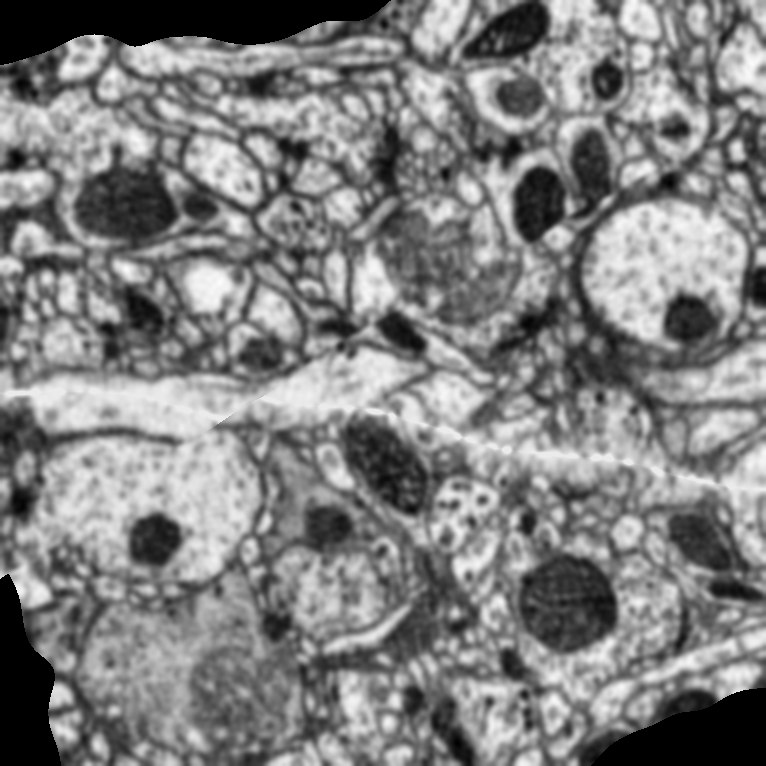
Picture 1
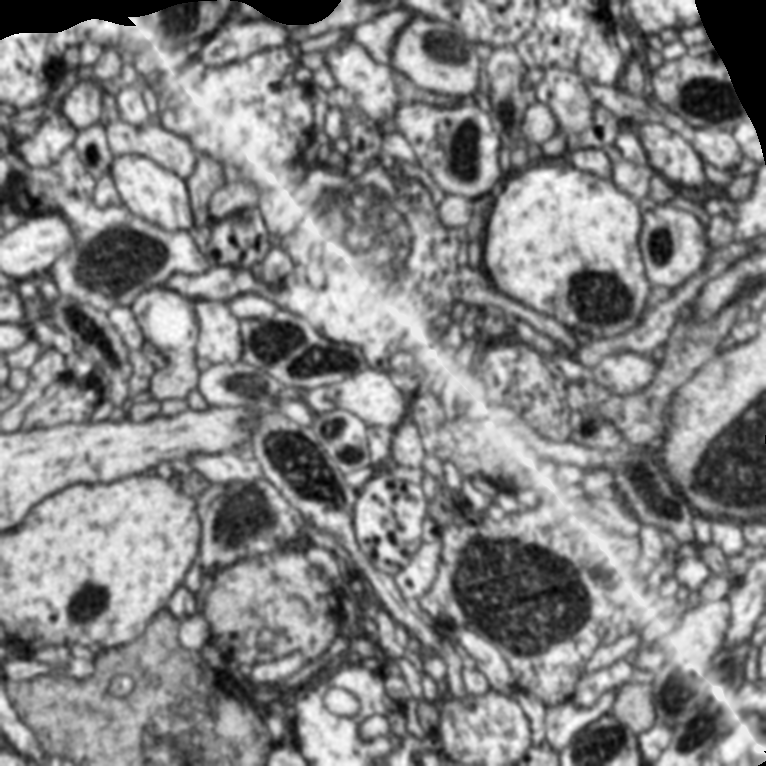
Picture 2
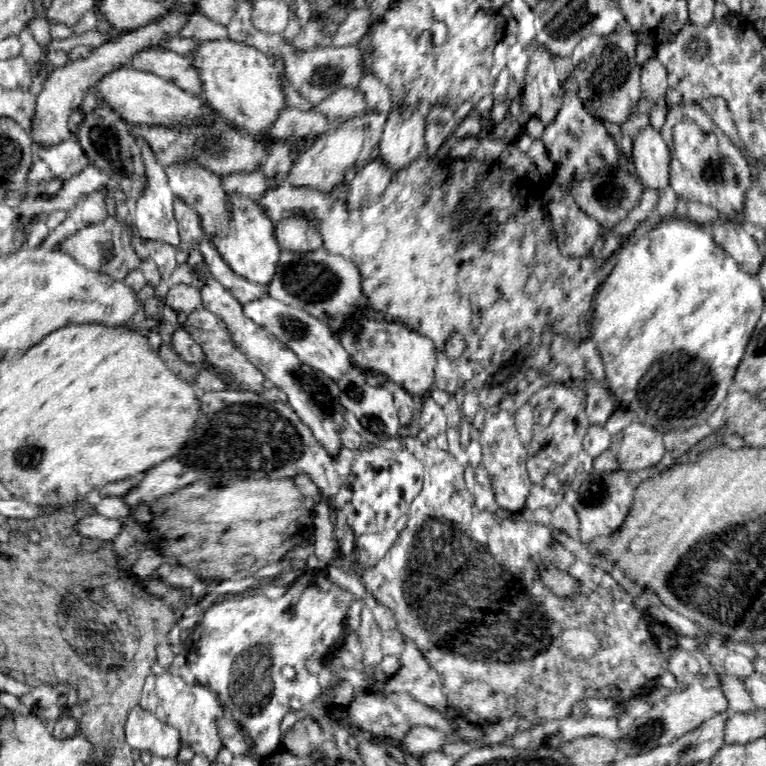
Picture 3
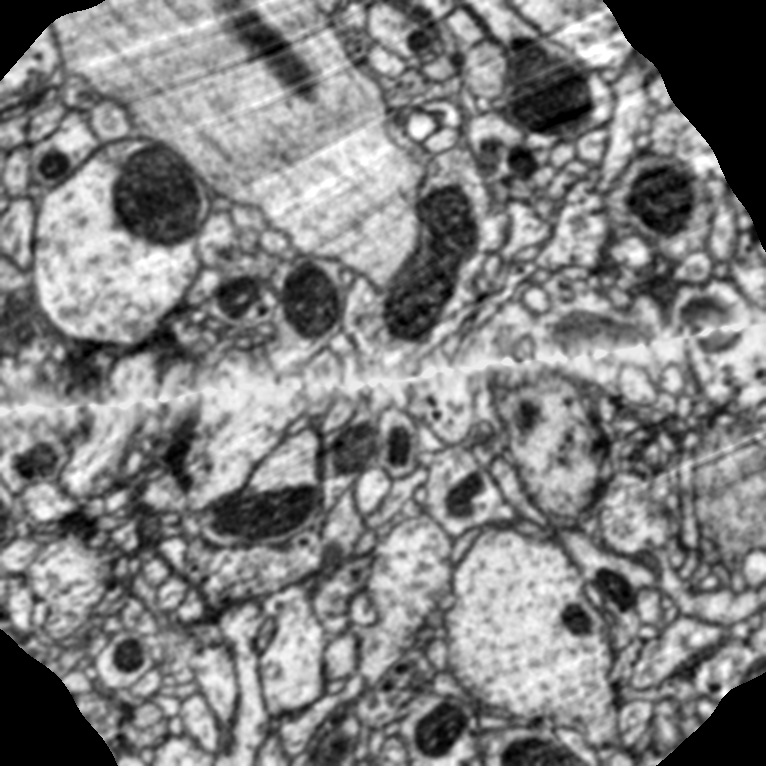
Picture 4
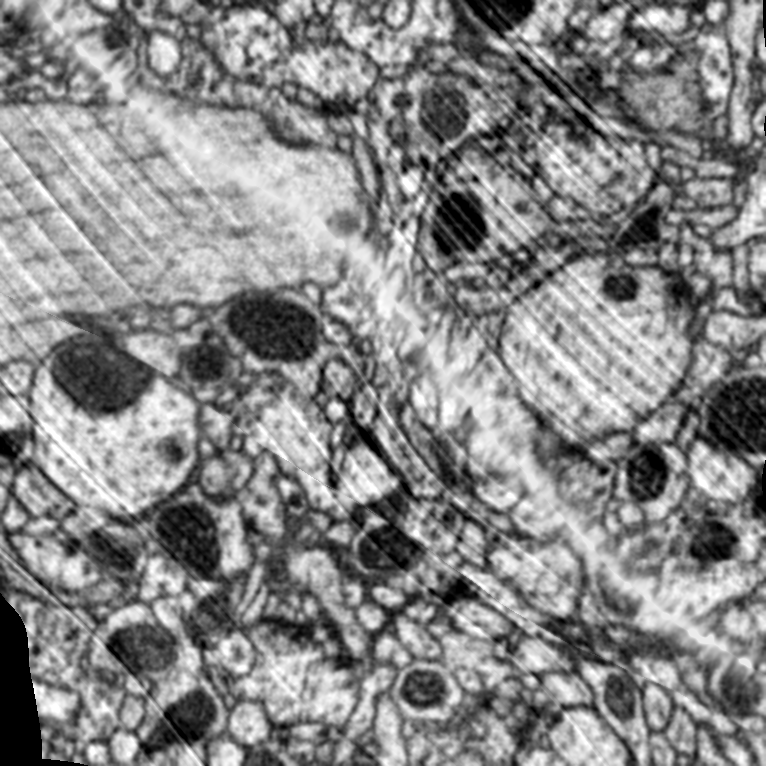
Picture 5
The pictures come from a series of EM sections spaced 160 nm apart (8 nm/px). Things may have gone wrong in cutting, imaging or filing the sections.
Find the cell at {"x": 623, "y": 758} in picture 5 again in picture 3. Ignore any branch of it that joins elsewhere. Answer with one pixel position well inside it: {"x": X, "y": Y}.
{"x": 239, "y": 84}

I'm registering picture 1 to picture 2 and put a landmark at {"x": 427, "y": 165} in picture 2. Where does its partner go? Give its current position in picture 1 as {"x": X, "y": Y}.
{"x": 496, "y": 222}

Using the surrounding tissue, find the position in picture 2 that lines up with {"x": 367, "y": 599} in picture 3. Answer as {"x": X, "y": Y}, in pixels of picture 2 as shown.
{"x": 430, "y": 640}

